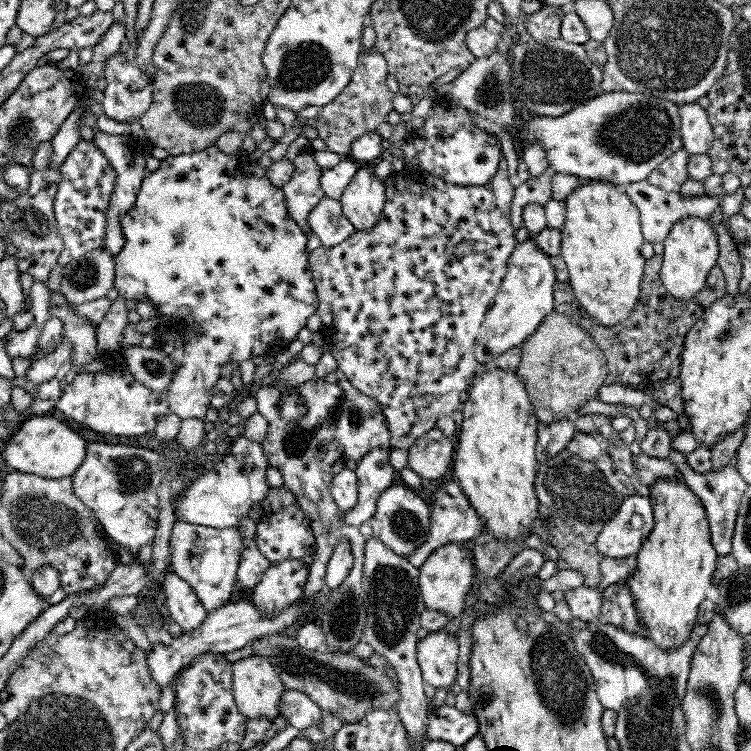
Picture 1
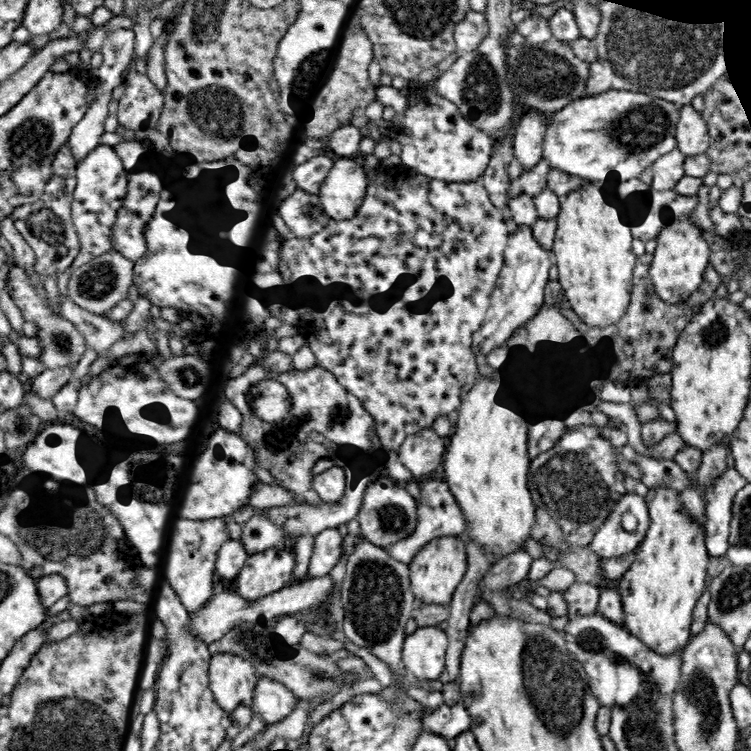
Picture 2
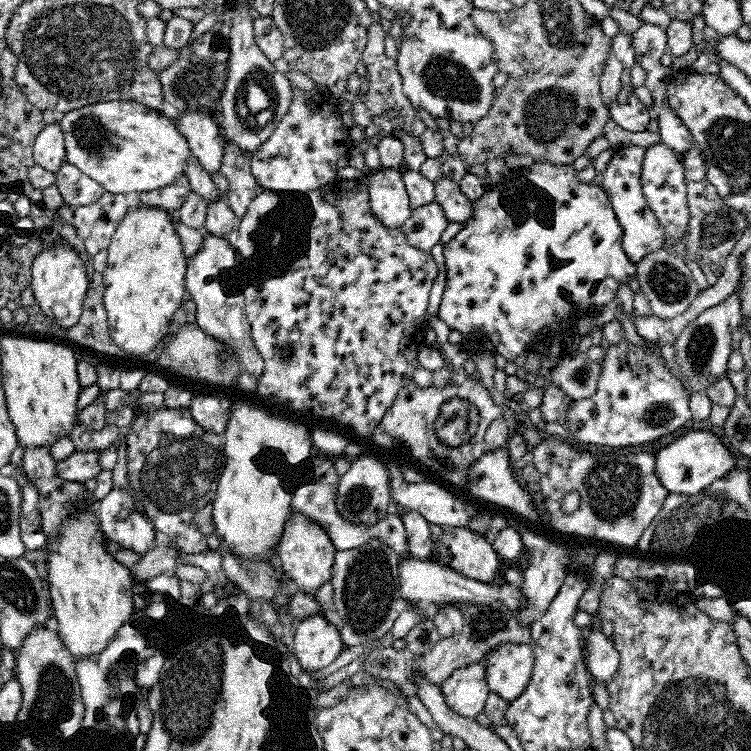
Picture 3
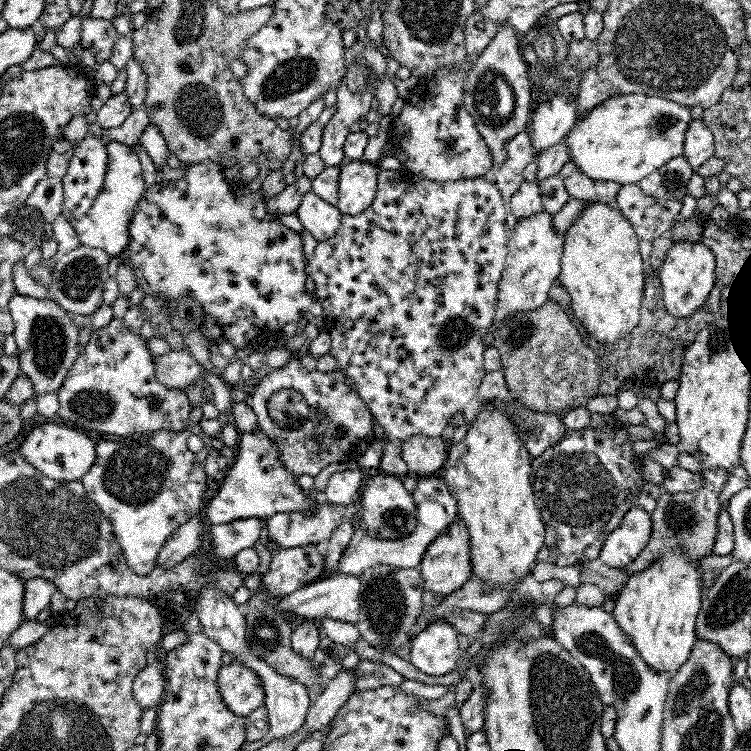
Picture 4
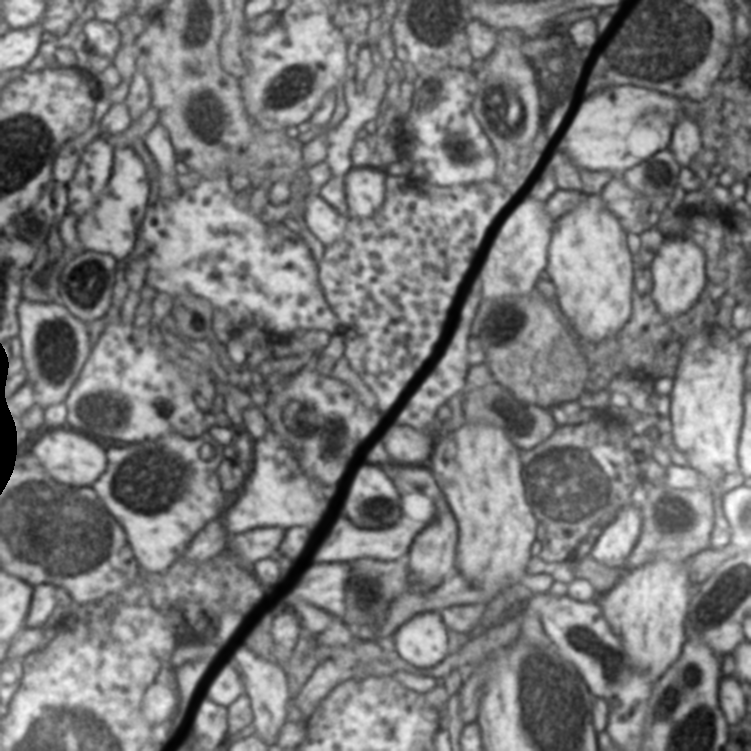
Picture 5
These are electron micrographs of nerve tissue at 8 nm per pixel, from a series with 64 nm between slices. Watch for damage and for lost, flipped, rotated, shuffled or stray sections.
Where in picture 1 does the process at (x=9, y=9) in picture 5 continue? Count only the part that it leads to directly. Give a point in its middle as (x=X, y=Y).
(x=36, y=14)

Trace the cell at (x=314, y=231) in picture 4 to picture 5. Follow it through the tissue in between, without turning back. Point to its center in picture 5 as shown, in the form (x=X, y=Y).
(x=321, y=222)

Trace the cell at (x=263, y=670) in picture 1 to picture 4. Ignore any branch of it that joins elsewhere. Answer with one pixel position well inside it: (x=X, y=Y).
(x=242, y=690)

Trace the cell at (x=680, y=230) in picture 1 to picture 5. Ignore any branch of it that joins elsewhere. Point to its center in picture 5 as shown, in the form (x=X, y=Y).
(x=677, y=273)

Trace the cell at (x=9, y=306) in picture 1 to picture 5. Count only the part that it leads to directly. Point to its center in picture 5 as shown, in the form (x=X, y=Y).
(x=54, y=346)

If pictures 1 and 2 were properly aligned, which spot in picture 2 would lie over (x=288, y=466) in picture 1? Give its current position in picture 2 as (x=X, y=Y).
(x=270, y=460)

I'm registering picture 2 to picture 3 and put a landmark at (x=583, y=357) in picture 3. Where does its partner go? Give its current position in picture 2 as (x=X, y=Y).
(x=192, y=359)

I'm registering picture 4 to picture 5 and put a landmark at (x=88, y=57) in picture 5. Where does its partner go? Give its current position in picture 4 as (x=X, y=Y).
(x=84, y=54)

